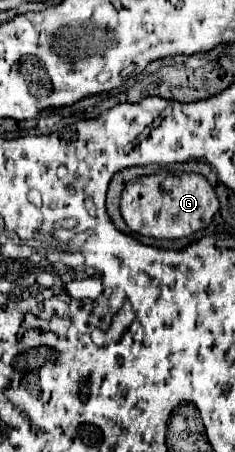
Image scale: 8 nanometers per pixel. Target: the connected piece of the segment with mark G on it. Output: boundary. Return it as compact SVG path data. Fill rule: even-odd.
M181 172L177 176L171 174L153 174L153 176L137 176L131 182L125 184L123 194L121 194L121 216L125 224L141 236L151 236L151 238L183 238L189 236L197 230L203 230L211 224L215 212L219 210L219 200L215 196L213 186L209 180L201 174L195 172Z

